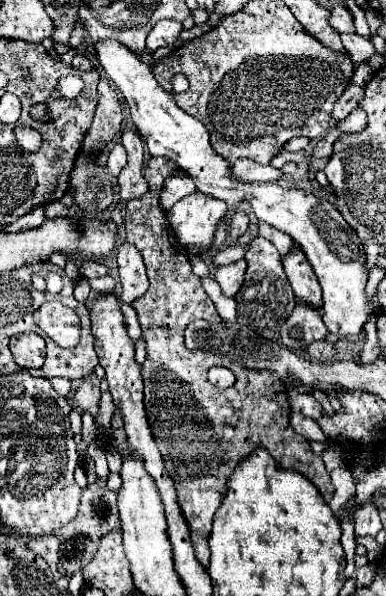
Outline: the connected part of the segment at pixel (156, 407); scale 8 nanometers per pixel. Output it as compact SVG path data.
M151 157L144 174L149 184L149 200L145 200L147 196L139 196L127 202L125 232L127 242L143 254L149 276L149 290L141 298L133 300L133 308L139 316L147 344L147 358L141 366L141 376L145 382L143 404L151 434L165 462L165 472L175 484L177 502L183 518L187 520L195 556L205 568L209 568L207 540L213 516L227 494L229 476L255 448L265 446L281 470L303 474L317 486L325 502L331 502L335 488L321 456L313 454L309 442L291 428L287 390L273 372L263 372L263 382L249 382L247 374L251 370L247 370L243 364L233 366L237 382L227 390L219 390L207 382L207 370L211 366L227 366L227 356L203 350L187 350L183 342L183 332L191 322L203 318L217 324L221 318L211 298L203 290L201 278L191 270L187 248L183 248L183 244L175 238L167 212L155 198L155 192L163 188L167 175L177 168L166 157Z

